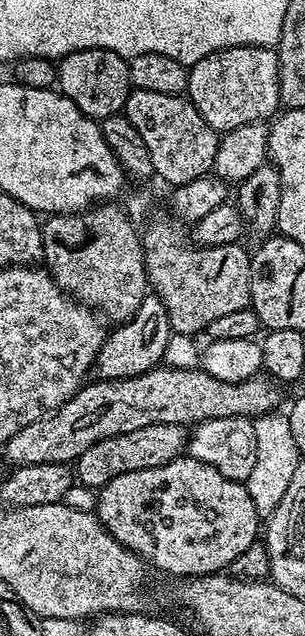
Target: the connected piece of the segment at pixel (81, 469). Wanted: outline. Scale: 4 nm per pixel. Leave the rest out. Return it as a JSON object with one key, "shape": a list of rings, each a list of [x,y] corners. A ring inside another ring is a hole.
{"shape":[[[147,424],[147,428],[135,428],[135,432],[123,432],[123,436],[111,436],[107,440],[99,440],[87,448],[85,454],[77,457],[75,478],[78,483],[86,482],[89,486],[100,488],[106,486],[115,476],[123,476],[127,472],[139,472],[147,468],[159,468],[168,462],[182,457],[187,450],[187,430],[179,424]]]}

